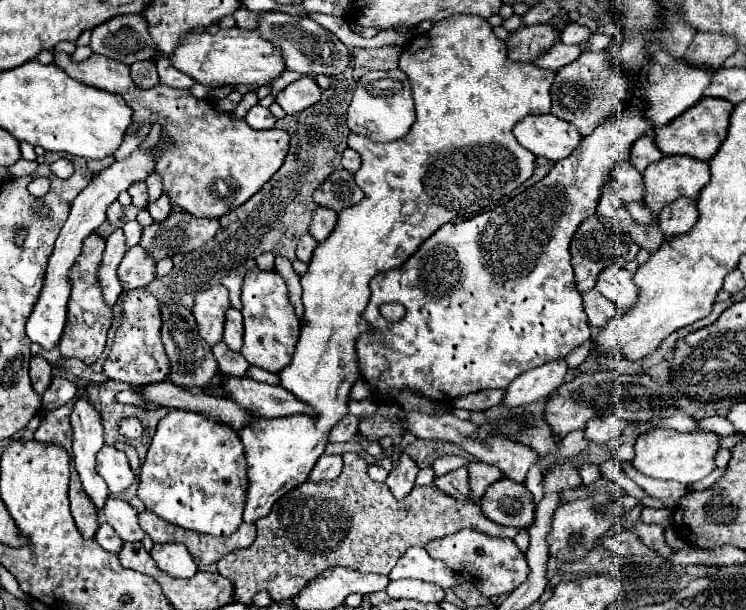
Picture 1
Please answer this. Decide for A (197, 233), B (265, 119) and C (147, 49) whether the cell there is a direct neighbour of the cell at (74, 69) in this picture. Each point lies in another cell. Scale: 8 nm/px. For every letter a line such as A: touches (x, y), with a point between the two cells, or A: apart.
A: touches (200, 217)
B: touches (256, 129)
C: touches (110, 57)

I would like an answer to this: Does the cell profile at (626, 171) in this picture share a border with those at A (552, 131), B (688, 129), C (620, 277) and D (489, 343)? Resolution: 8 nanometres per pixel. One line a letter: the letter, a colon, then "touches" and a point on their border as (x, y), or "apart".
A: apart
B: apart
C: apart
D: touches (618, 161)

